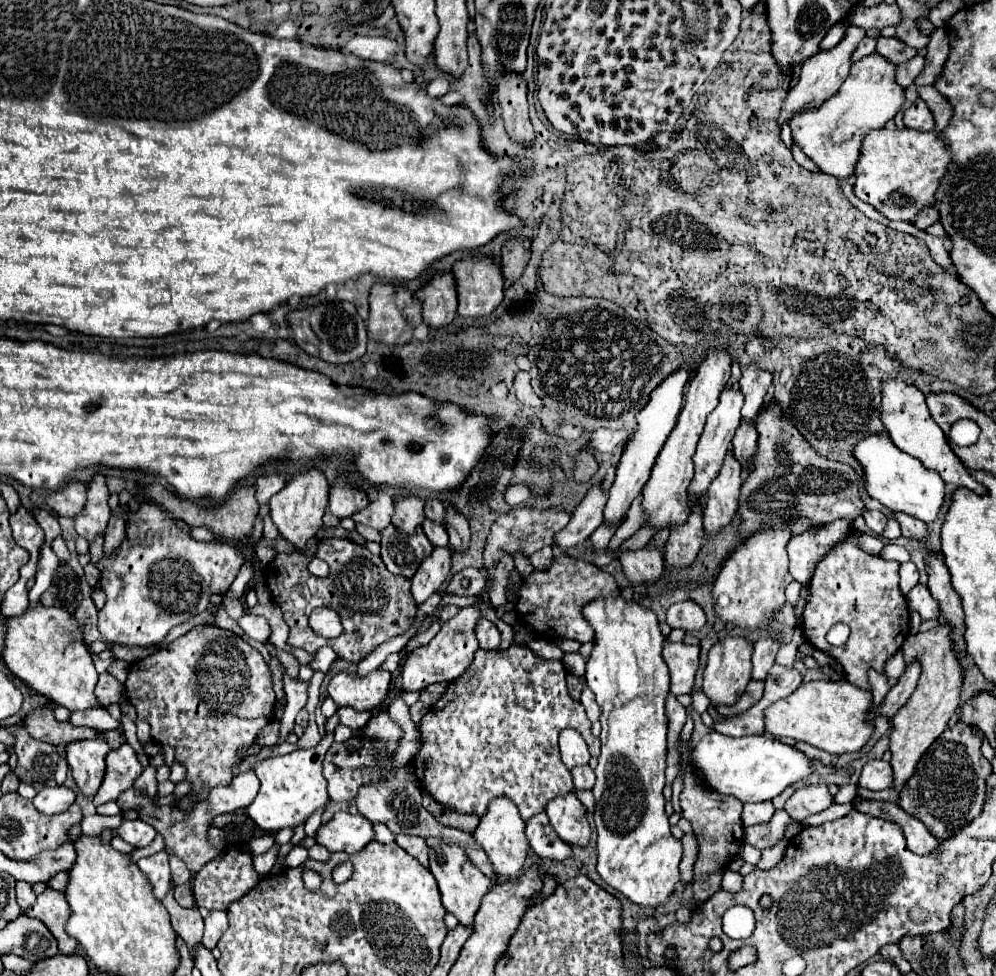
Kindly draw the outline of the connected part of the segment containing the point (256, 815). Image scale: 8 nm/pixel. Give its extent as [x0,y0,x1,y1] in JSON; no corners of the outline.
[245,733,333,831]

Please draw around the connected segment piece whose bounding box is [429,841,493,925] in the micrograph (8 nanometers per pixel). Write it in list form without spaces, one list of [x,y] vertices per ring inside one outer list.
[[[443,841],[437,847],[429,847],[429,871],[437,879],[437,885],[439,885],[439,891],[441,891],[441,901],[443,901],[445,909],[449,913],[453,913],[459,919],[459,923],[471,925],[473,917],[475,917],[475,913],[479,909],[481,899],[493,887],[493,881],[489,877],[485,877],[467,859],[467,853],[459,845],[455,845],[455,843],[443,843]]]

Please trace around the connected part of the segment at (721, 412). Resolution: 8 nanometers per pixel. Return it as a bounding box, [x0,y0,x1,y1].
[689,389,743,503]

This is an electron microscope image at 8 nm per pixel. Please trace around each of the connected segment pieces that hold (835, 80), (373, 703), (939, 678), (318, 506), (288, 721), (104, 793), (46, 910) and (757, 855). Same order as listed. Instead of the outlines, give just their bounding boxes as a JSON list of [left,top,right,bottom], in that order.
[[779,27,865,127],[327,669,391,711],[857,621,963,801],[269,467,329,549],[275,675,309,745],[93,743,143,806],[23,887,77,955],[739,843,761,865]]

